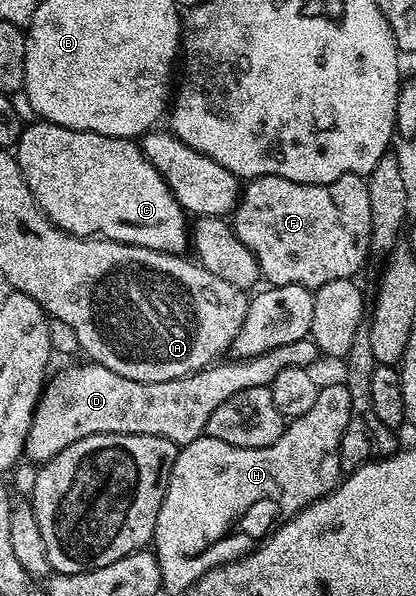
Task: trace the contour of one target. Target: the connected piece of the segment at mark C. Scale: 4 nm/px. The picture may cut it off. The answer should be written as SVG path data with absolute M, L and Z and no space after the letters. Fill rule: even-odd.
M45 121L27 122L18 139L16 158L28 189L32 189L38 208L69 235L111 239L117 243L156 249L169 255L182 255L192 239L188 213L168 189L164 177L156 173L141 146L132 139L104 137L91 131L64 129Z

